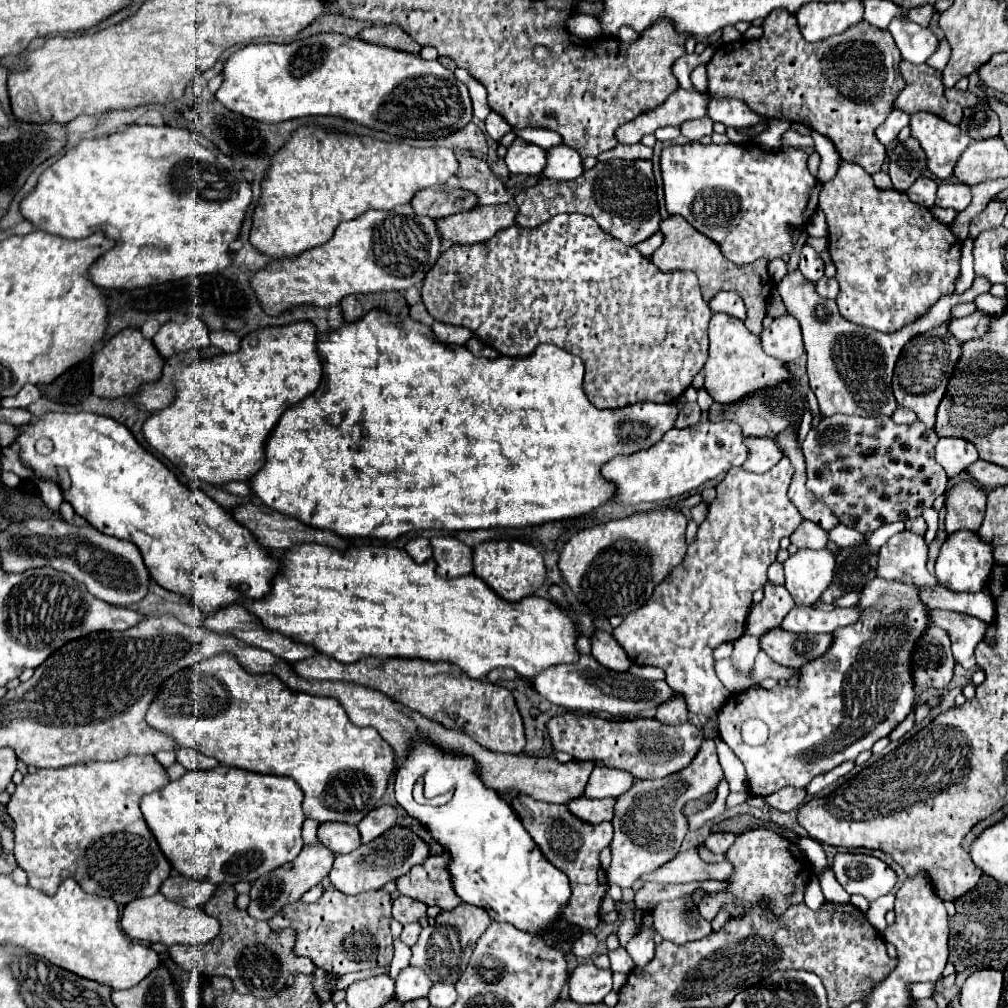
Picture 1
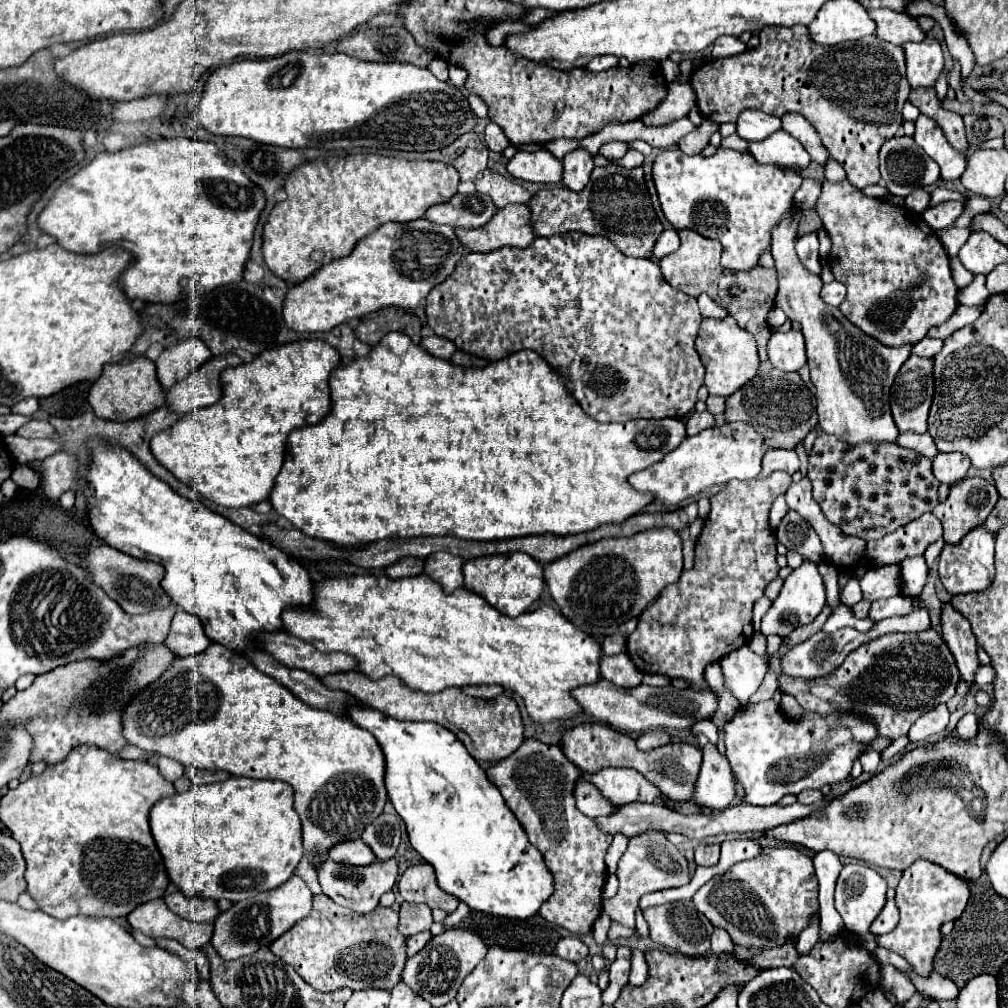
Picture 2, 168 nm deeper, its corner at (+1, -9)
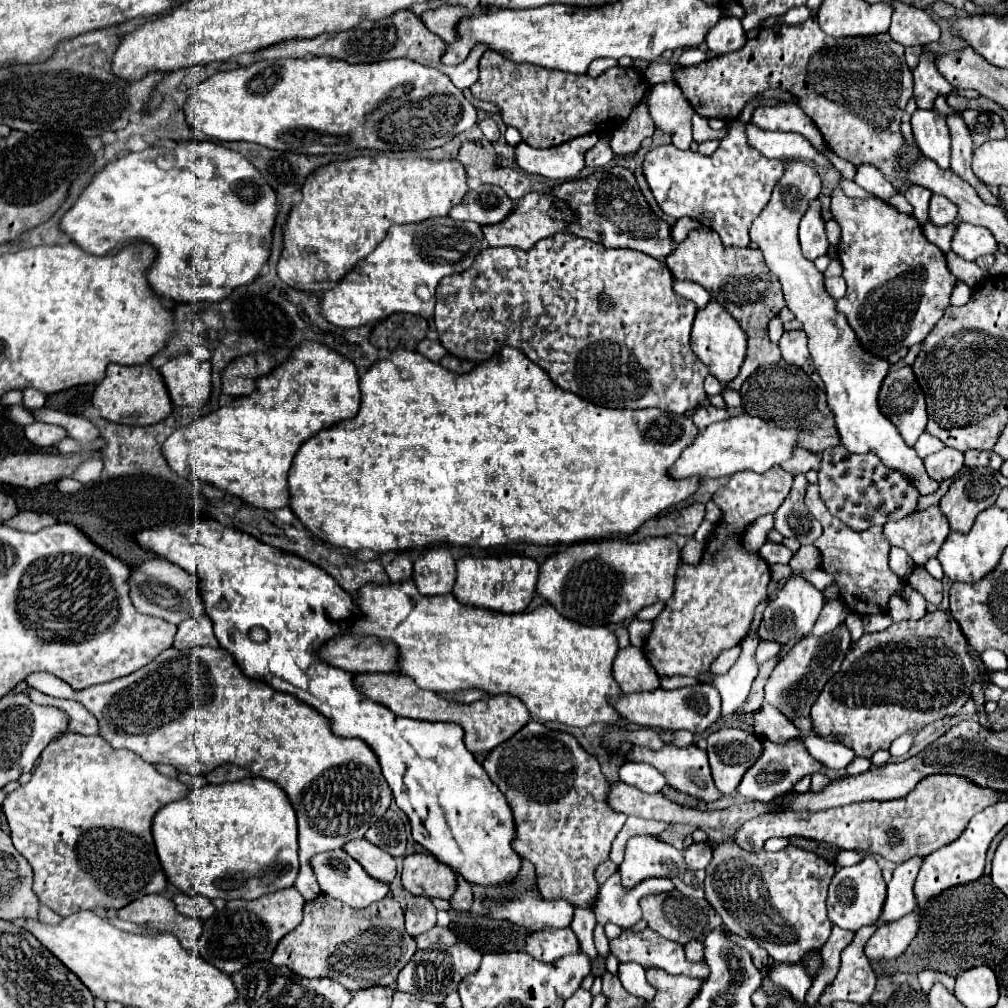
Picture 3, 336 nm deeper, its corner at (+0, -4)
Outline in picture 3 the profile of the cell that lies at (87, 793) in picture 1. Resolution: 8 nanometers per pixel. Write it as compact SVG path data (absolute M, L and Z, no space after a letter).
M66 732L44 748L40 764L32 772L32 780L10 792L2 810L8 818L16 850L34 870L34 892L38 900L64 918L78 910L118 910L140 896L156 894L166 888L166 874L158 860L150 826L158 808L188 796L188 792L190 788L184 782L162 776L136 752L124 748L116 750L102 740L102 736Z

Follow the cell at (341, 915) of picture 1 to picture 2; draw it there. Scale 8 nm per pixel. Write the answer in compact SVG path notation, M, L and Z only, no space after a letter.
M327 895L313 897L311 913L283 933L269 949L291 965L313 989L335 991L341 987L387 989L399 981L407 961L405 937L397 929L399 917L389 907L377 907L367 915L335 905Z

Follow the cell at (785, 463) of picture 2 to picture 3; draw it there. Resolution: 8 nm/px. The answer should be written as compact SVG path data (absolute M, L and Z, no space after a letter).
M796 448L792 452L792 456L788 460L784 460L784 464L780 464L786 472L790 474L806 474L810 468L818 470L820 466L820 456L818 454L812 454L810 450L804 450L804 448Z

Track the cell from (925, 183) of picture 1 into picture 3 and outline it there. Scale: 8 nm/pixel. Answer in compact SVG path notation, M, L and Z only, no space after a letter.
M912 184L912 186L906 188L904 196L914 206L914 216L920 220L920 224L924 224L924 218L926 218L926 212L928 212L928 202L930 202L932 192L928 192L928 188L922 188L918 184Z

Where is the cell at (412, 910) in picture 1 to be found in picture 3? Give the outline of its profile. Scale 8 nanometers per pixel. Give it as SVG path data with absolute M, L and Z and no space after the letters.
M414 896L406 904L406 932L418 936L436 926L436 908L430 898Z

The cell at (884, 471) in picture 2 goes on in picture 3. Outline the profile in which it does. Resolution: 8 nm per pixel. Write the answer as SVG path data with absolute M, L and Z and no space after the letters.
M840 444L820 454L818 486L826 508L852 530L868 530L876 524L906 518L916 510L920 498L920 490L900 470L888 468L874 454L852 454Z

